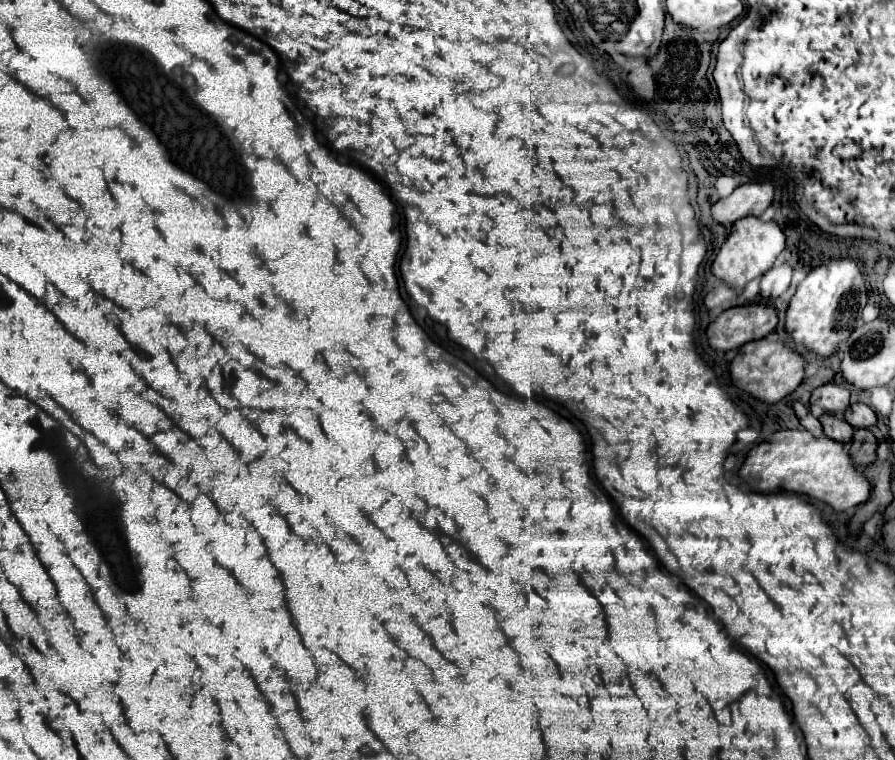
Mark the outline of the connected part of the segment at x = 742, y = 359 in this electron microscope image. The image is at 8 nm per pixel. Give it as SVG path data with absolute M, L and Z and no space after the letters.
M761 338L745 344L739 350L735 360L731 362L731 378L735 386L739 386L741 390L749 392L751 396L763 402L779 402L803 382L805 366L807 366L807 360L795 348L779 340Z

